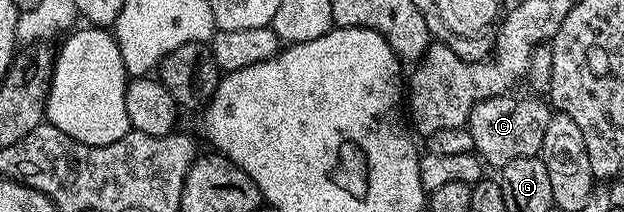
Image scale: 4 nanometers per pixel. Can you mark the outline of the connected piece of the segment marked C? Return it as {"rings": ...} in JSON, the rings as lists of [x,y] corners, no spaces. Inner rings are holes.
{"rings":[[[506,93],[482,100],[474,104],[468,117],[466,129],[474,136],[475,153],[489,167],[502,168],[510,164],[510,160],[537,157],[542,148],[542,136],[546,136],[546,124],[550,124],[553,116],[549,103],[539,97],[512,97],[511,93]]]}

